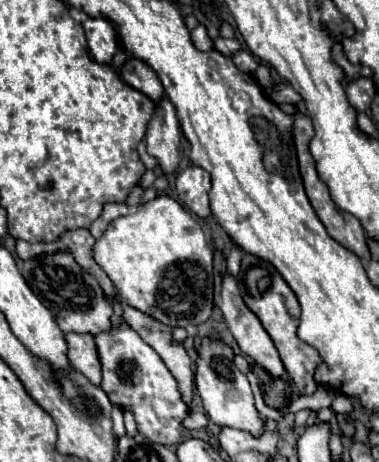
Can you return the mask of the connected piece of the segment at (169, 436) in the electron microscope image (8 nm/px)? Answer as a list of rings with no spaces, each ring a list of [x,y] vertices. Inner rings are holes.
[[[128,324],[98,334],[96,344],[104,374],[102,390],[108,394],[110,402],[130,408],[134,412],[138,432],[148,440],[164,446],[178,444],[184,432],[182,420],[188,416],[188,404],[182,400],[178,382],[168,372],[168,366],[162,362],[156,350],[146,344]]]

